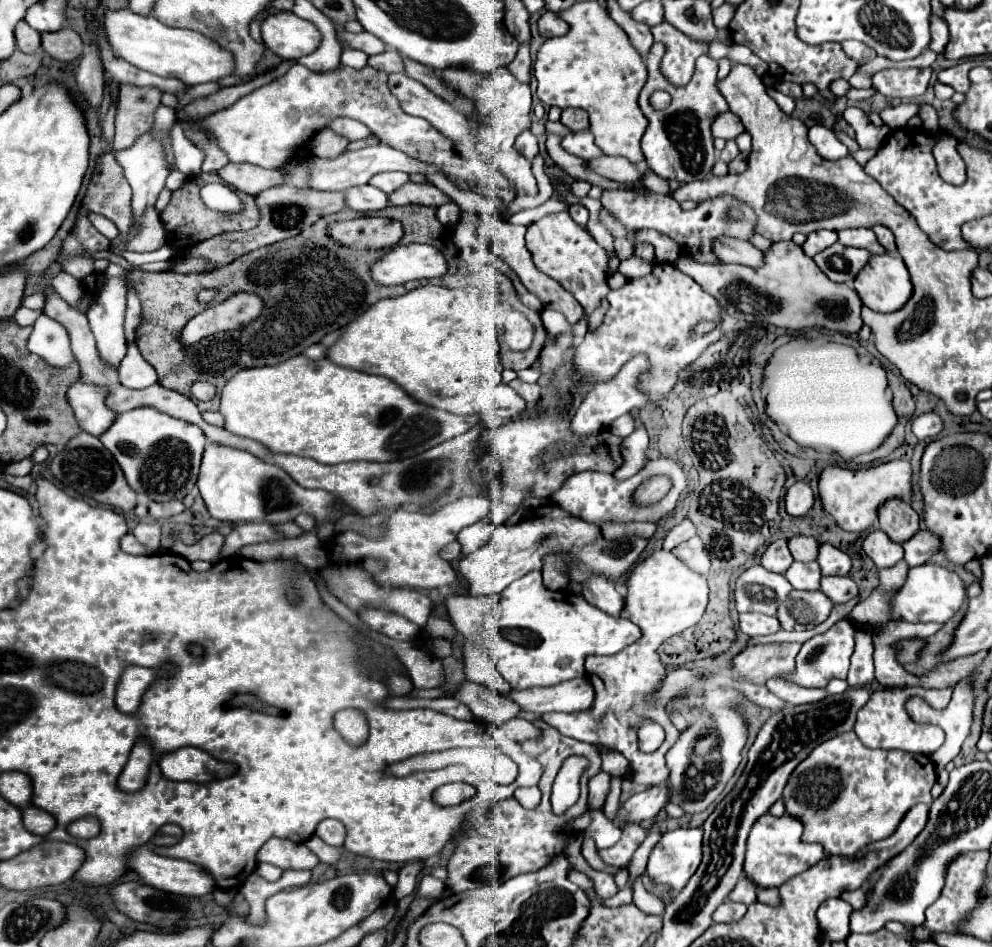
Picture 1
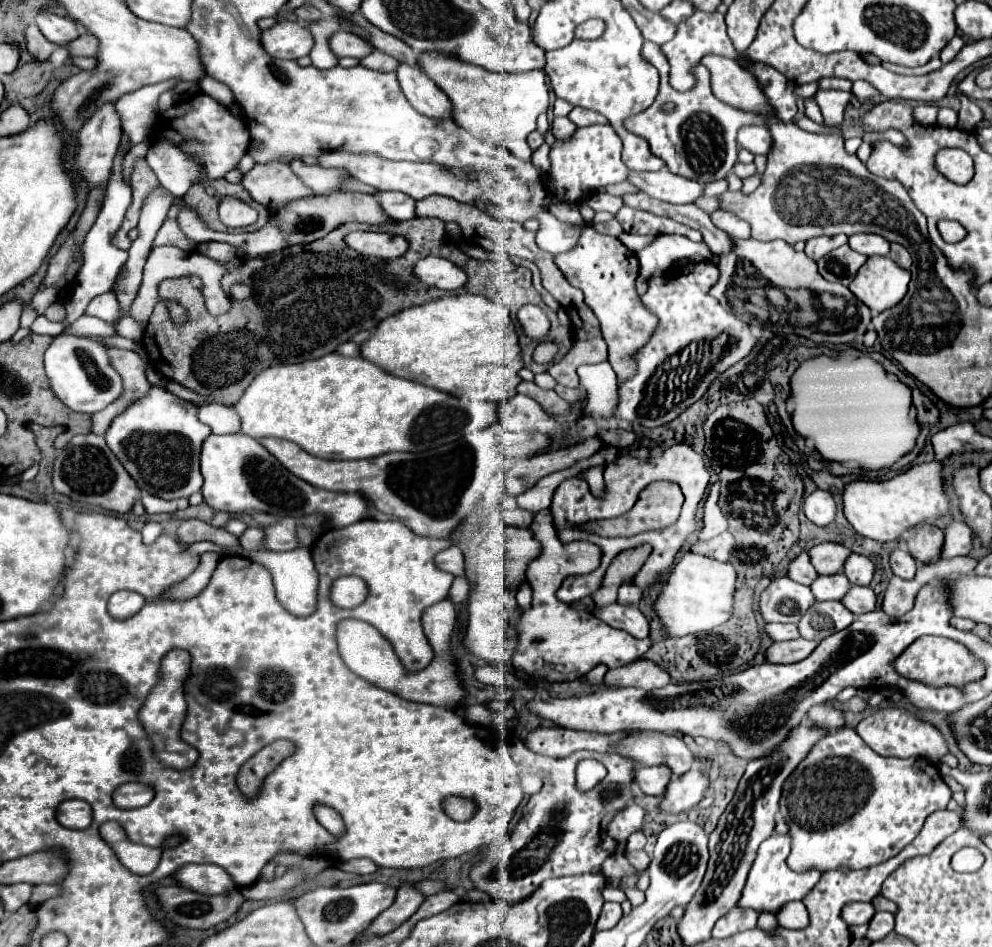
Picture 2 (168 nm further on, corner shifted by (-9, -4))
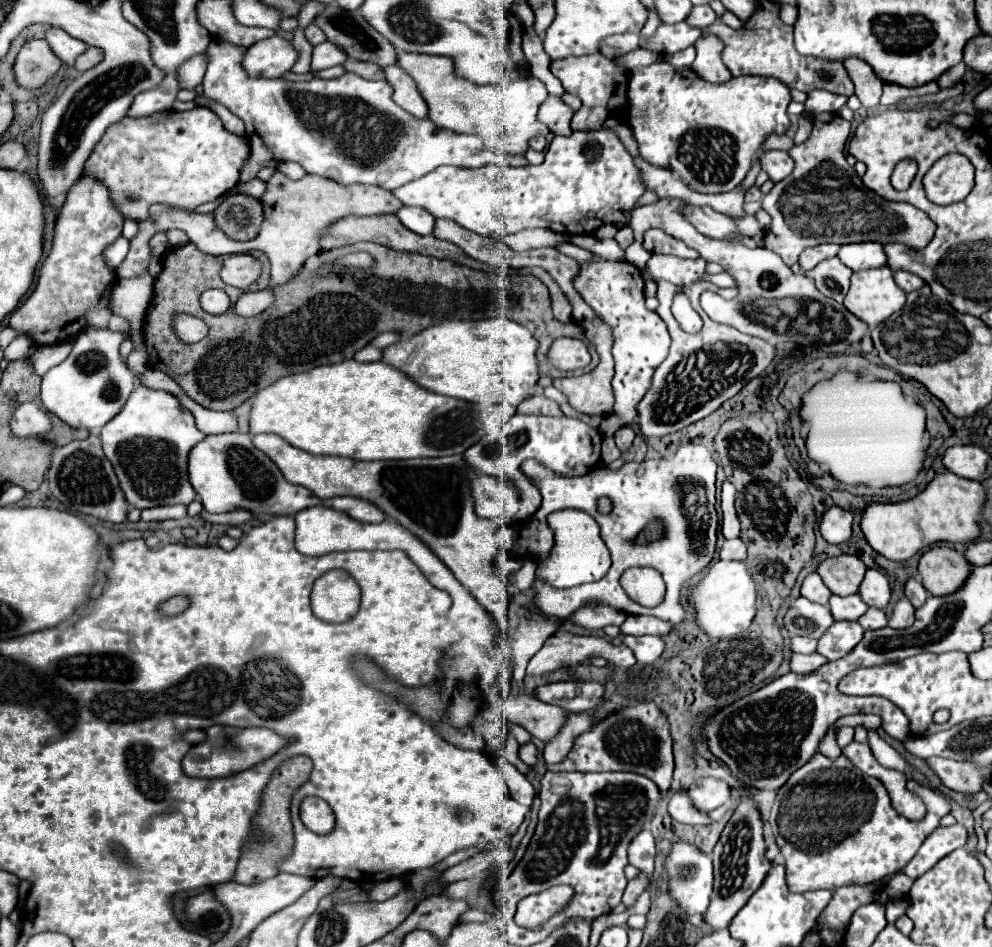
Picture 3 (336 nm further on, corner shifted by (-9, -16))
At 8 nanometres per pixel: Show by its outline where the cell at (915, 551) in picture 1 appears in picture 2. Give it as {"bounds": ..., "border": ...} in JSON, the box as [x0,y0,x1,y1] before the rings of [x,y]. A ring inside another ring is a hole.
{"bounds":[943,522,973,558],"border":[[[951,522],[945,530],[945,544],[943,554],[945,558],[951,556],[967,556],[973,550],[973,530],[965,522]]]}

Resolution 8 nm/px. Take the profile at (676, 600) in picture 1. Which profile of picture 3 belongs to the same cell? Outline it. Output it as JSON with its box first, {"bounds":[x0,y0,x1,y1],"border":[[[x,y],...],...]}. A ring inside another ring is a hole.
{"bounds":[687,560,755,638],"border":[[[713,560],[705,570],[703,580],[691,586],[687,596],[687,602],[693,608],[693,620],[709,638],[733,638],[741,634],[755,616],[755,582],[743,562]]]}

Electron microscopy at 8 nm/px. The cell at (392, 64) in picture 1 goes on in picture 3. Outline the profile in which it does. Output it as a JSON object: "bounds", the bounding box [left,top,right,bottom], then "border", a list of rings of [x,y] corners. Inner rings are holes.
{"bounds":[343,60,385,80],"border":[[[347,60],[343,64],[343,68],[347,72],[353,72],[361,78],[367,78],[367,80],[385,80],[385,72],[381,66],[377,64],[369,64],[369,62],[359,62],[359,60]]]}

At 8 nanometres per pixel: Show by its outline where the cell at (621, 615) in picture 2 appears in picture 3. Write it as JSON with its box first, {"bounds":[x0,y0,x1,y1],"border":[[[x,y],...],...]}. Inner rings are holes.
{"bounds":[623,634,663,666],"border":[[[625,634],[623,644],[633,650],[639,666],[653,664],[655,660],[659,660],[659,656],[663,652],[663,640],[659,636],[629,636],[629,634]]]}

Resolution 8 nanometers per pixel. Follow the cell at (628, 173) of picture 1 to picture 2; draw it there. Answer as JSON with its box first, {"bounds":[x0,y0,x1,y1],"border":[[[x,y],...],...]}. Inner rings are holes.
{"bounds":[629,170,705,204],"border":[[[669,170],[631,172],[629,182],[633,182],[641,192],[647,192],[657,200],[665,200],[671,204],[693,204],[705,192],[705,184],[687,180]]]}

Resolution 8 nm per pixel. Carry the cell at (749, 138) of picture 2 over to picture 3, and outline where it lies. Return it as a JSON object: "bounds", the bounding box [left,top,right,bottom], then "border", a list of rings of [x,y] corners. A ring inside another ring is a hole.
{"bounds":[761,150,793,182],"border":[[[769,150],[761,154],[761,170],[765,170],[773,182],[779,182],[793,170],[793,160],[787,152]]]}

